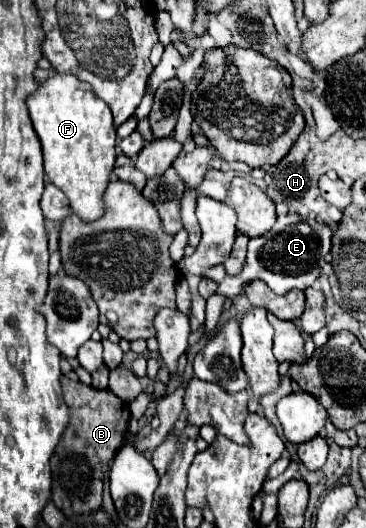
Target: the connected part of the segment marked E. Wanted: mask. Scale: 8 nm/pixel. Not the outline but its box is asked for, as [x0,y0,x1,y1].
[217,215,331,299]

